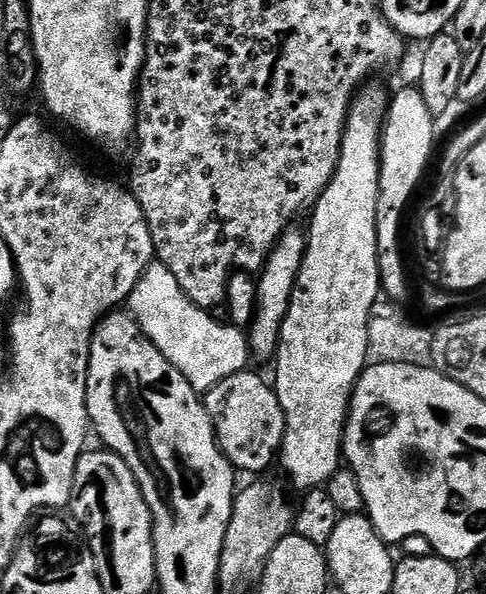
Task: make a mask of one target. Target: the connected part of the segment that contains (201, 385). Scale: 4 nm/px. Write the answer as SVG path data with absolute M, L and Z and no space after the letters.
M154 263L147 267L143 279L139 279L135 291L131 291L127 309L128 312L132 313L133 318L137 320L149 342L155 347L159 347L161 354L184 375L187 383L191 383L191 387L202 395L215 388L221 380L227 379L228 376L250 368L251 354L248 336L232 323L220 325L213 318L214 314L212 312L191 303L191 299L187 299L187 295L183 291L183 287L179 287L175 275L171 275L171 271L167 271L167 267L163 264Z

